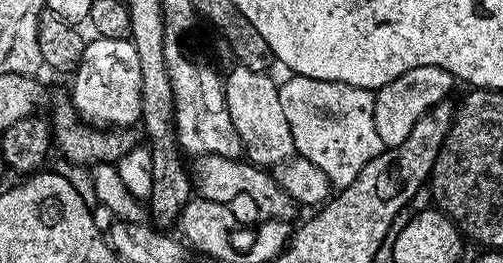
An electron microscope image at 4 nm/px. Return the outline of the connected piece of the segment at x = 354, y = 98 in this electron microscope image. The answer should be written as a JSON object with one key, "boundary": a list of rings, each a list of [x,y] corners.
{"boundary":[[[292,74],[279,83],[281,109],[289,121],[296,152],[329,177],[332,188],[348,187],[373,157],[383,152],[373,121],[375,96],[368,88]]]}

